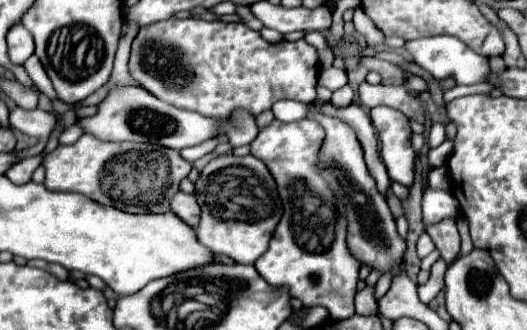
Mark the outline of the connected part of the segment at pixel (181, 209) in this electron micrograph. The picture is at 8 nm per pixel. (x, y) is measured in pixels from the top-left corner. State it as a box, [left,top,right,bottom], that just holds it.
[171,192,201,226]

